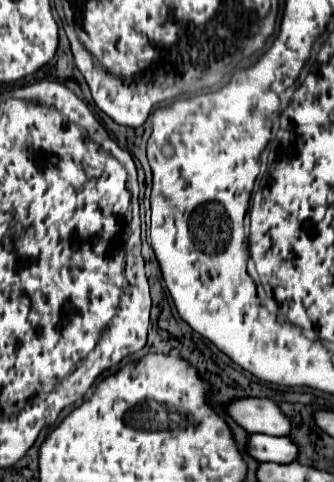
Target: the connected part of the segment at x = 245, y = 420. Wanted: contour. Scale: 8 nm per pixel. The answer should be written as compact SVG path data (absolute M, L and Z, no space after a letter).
M234 398L226 404L226 414L246 432L260 432L270 436L288 436L290 422L280 408L268 398Z

